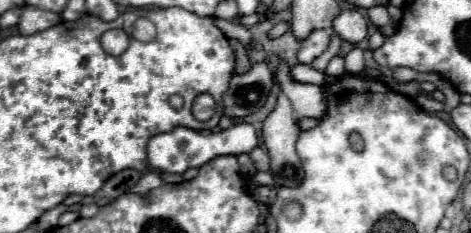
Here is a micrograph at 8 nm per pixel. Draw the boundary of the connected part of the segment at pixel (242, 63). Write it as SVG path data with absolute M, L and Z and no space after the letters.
M230 40L230 44L232 44L234 52L236 52L236 68L234 68L234 72L236 72L236 74L248 72L248 68L252 68L252 62L250 62L250 58L248 58L248 54L246 54L244 44L238 42L238 40Z

